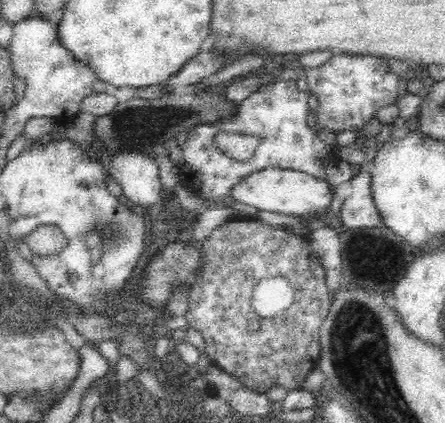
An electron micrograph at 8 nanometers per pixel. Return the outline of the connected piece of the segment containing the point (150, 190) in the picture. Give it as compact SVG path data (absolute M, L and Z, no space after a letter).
M118 149L111 158L111 173L124 198L145 210L158 209L164 189L153 156L135 149Z

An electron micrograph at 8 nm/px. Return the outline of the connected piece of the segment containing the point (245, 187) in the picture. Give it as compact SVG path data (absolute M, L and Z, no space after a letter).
M268 167L256 171L236 183L229 190L229 200L254 206L259 211L278 212L280 214L296 214L301 218L324 217L329 214L330 191L333 188L326 179L314 177L306 172Z

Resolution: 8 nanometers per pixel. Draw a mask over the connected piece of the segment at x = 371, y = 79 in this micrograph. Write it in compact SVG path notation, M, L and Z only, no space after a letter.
M354 53L333 54L325 64L306 74L308 91L315 92L319 103L316 122L338 133L361 130L372 117L376 117L378 108L396 103L400 79L390 69L387 59Z

